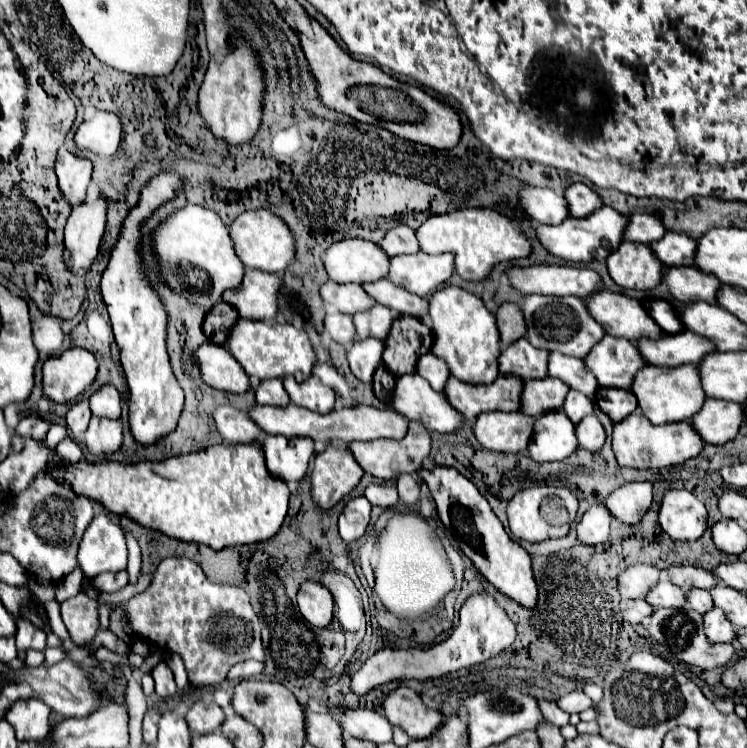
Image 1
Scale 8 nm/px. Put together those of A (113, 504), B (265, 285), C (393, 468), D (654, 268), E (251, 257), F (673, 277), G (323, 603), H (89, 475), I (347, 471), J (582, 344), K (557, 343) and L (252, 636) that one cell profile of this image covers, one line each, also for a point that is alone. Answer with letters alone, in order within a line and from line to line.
A H
B
C
D
E
F
G
I
J K
L

